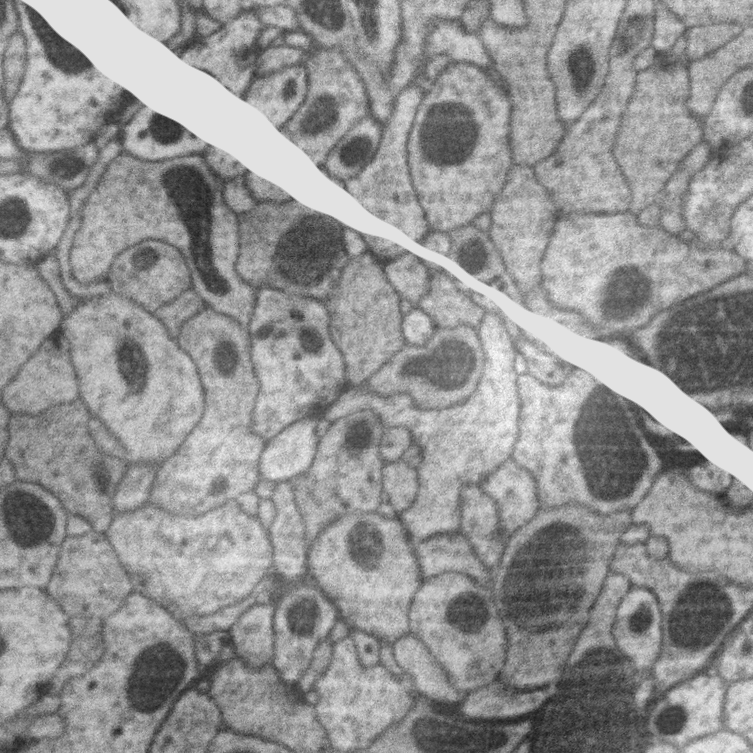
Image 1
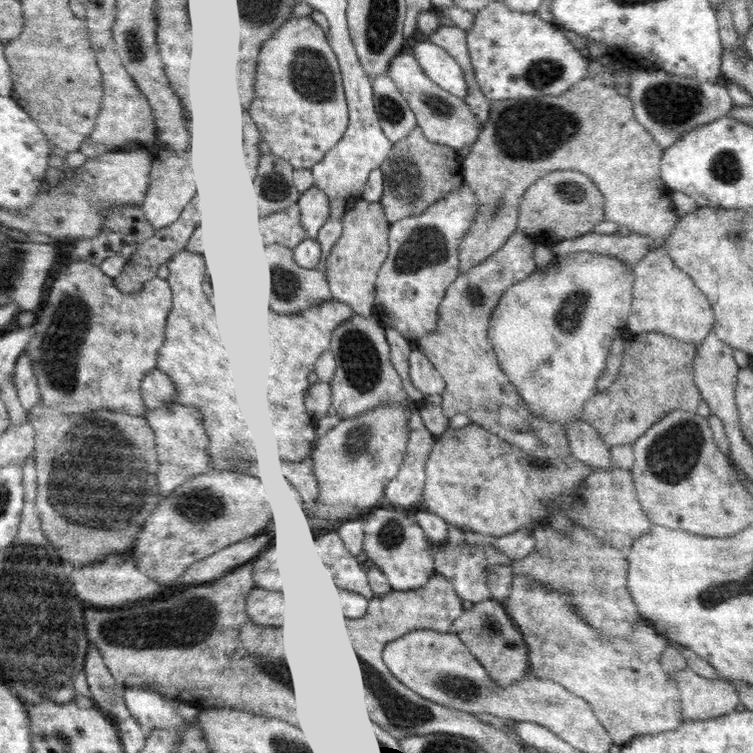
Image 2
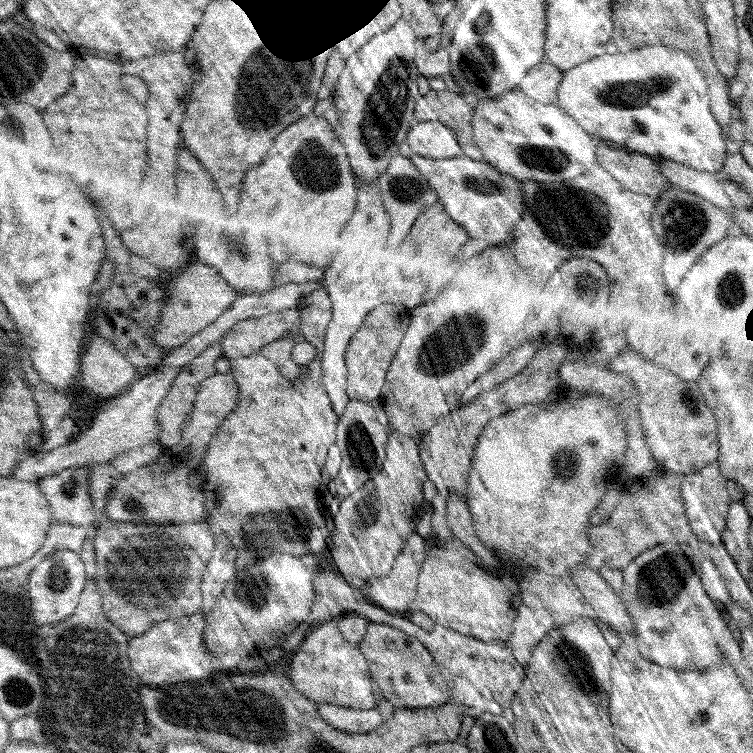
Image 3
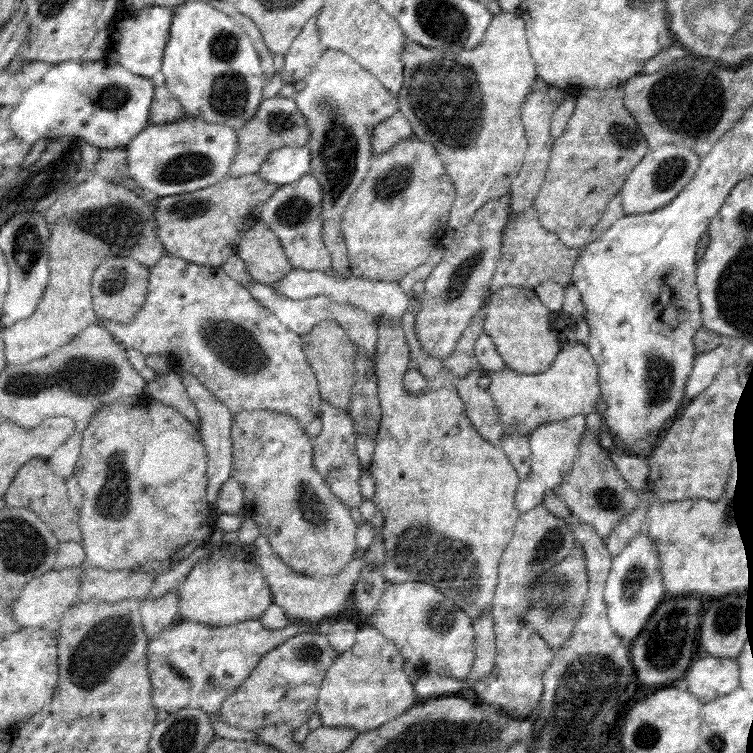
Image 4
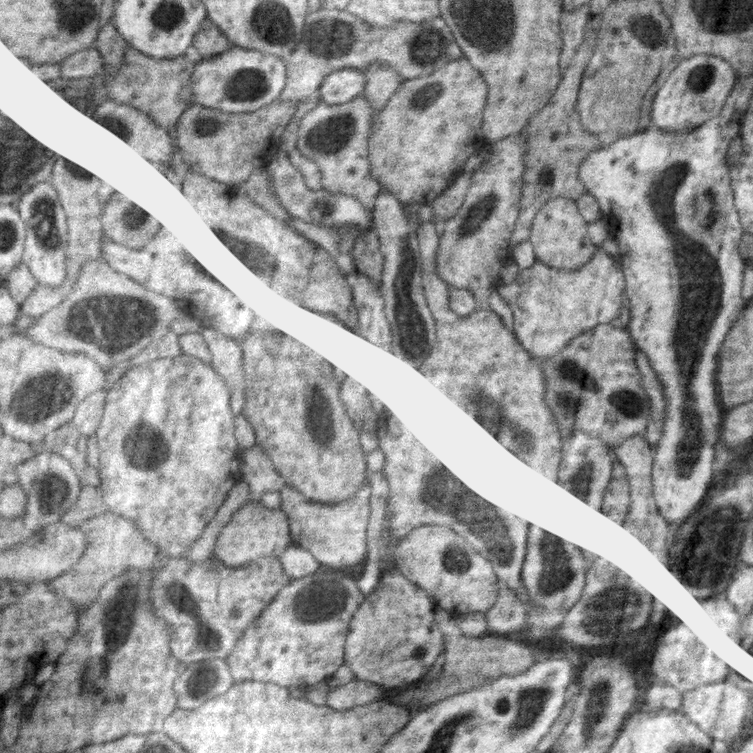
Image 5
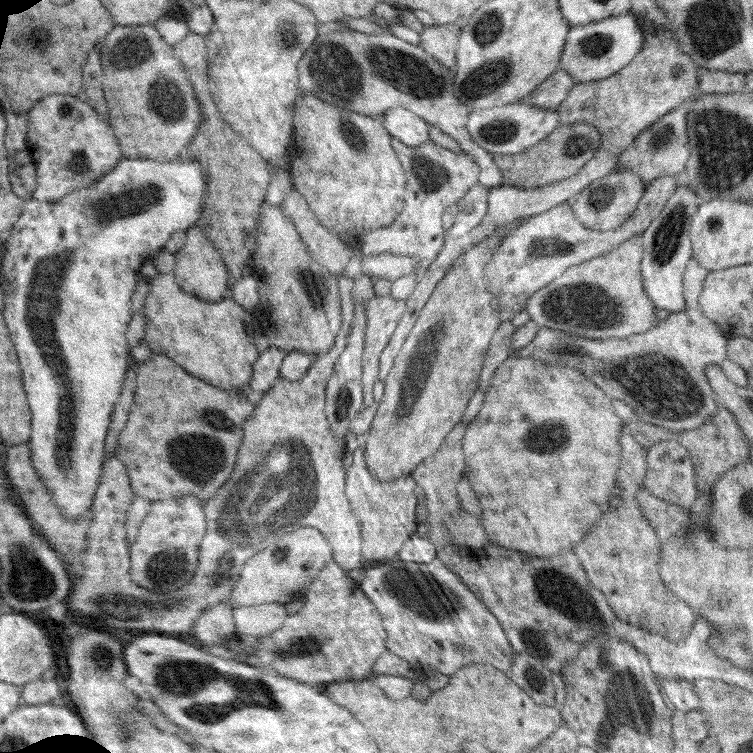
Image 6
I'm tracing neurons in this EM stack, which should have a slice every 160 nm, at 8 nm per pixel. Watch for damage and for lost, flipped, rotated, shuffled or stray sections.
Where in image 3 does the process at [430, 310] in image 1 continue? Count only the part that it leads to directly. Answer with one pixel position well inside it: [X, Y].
[249, 335]

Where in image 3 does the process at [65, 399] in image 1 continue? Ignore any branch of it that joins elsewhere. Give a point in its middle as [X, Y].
[681, 429]

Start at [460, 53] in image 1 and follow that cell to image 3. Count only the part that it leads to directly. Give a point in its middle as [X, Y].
[363, 276]

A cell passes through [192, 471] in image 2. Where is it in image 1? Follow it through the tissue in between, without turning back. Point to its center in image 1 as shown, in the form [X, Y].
[479, 520]

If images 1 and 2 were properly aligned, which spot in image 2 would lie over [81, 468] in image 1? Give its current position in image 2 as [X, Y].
[619, 394]

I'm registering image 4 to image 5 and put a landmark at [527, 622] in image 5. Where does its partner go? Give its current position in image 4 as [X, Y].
[495, 686]

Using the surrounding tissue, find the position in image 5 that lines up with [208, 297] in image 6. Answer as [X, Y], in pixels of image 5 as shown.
[548, 255]

